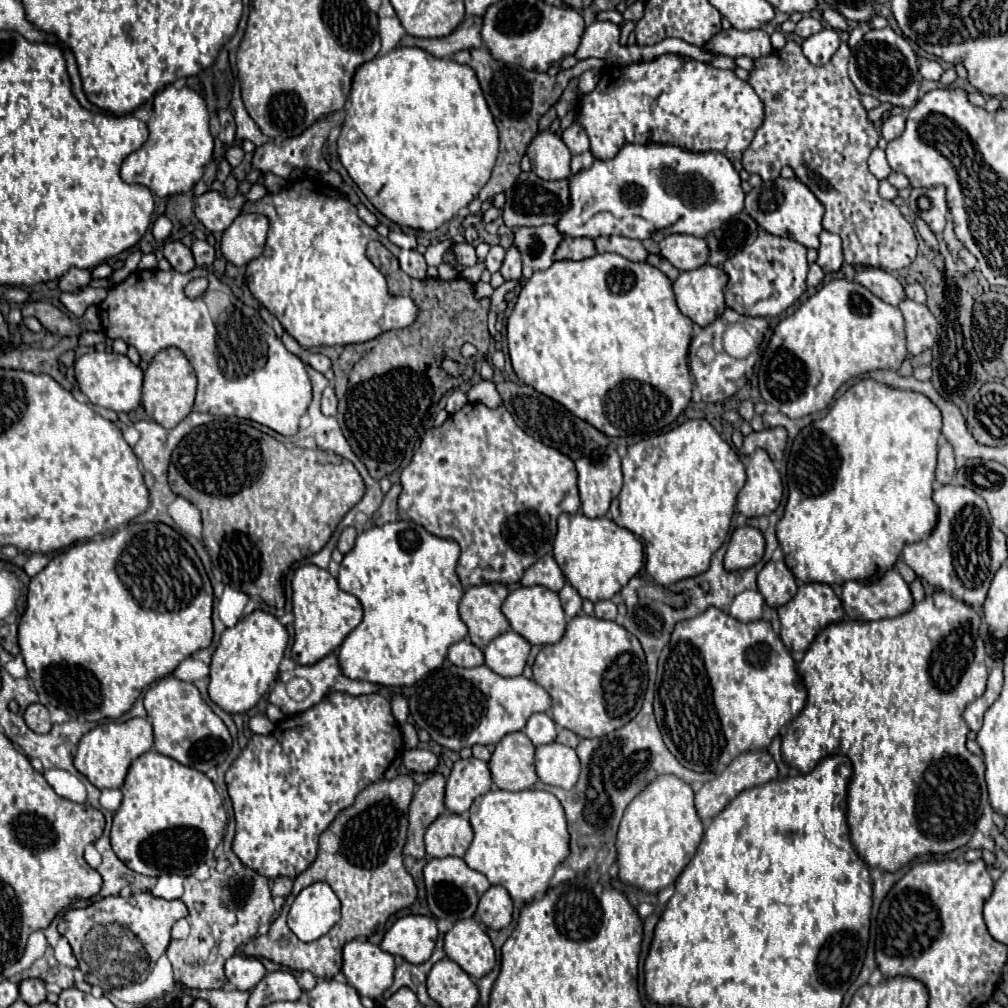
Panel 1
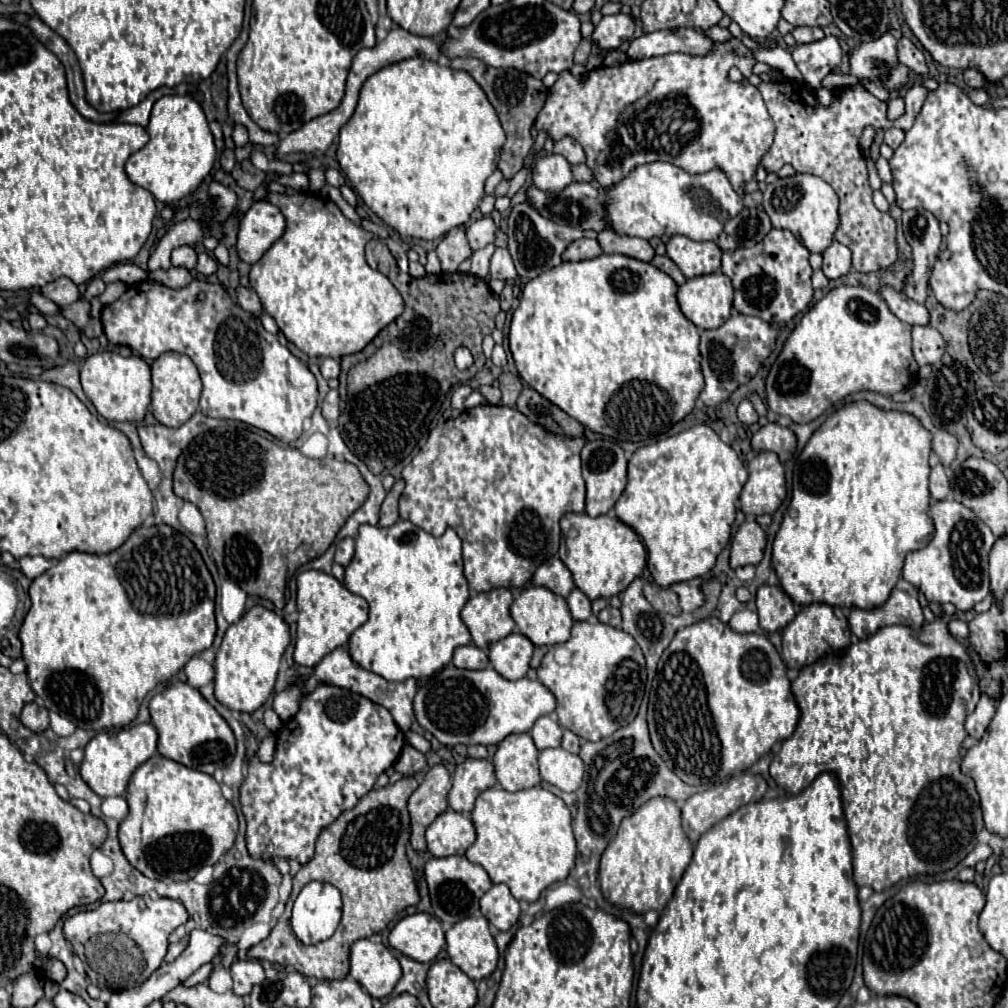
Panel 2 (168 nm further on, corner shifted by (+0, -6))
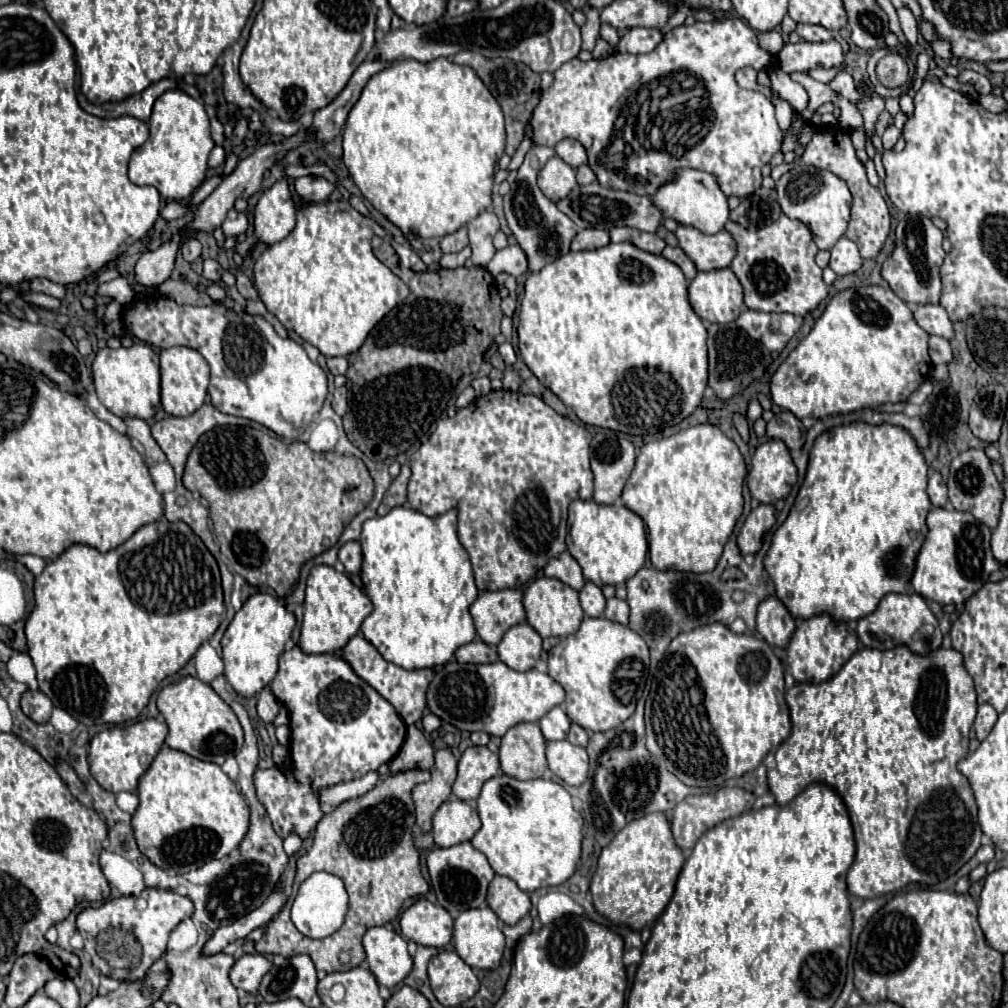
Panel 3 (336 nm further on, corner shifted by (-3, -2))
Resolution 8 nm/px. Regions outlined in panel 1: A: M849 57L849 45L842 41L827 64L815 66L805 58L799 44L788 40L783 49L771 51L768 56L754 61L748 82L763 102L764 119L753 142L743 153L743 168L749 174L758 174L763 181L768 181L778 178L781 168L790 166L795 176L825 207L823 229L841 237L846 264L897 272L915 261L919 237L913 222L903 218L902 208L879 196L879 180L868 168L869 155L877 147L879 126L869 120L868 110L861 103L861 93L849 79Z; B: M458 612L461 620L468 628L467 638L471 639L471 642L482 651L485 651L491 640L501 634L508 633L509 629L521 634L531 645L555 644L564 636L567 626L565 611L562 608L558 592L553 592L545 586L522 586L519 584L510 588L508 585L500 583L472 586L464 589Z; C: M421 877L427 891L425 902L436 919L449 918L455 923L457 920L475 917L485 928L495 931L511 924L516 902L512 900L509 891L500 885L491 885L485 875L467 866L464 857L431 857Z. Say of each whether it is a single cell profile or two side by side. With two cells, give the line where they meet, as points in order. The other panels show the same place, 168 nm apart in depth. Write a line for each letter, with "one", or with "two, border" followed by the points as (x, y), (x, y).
A: one
B: two, border (511, 588), (501, 604), (501, 611), (508, 621), (510, 628)
C: two, border (492, 885), (480, 896), (475, 916)

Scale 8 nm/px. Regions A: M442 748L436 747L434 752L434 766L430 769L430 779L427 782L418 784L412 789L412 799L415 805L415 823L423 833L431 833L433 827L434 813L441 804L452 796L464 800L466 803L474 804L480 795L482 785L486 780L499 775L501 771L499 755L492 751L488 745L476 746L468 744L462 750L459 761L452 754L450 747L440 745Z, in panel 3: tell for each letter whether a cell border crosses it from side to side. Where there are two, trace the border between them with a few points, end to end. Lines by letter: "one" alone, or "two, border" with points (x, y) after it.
A: two, border (457, 761), (456, 777), (451, 785), (452, 795)

